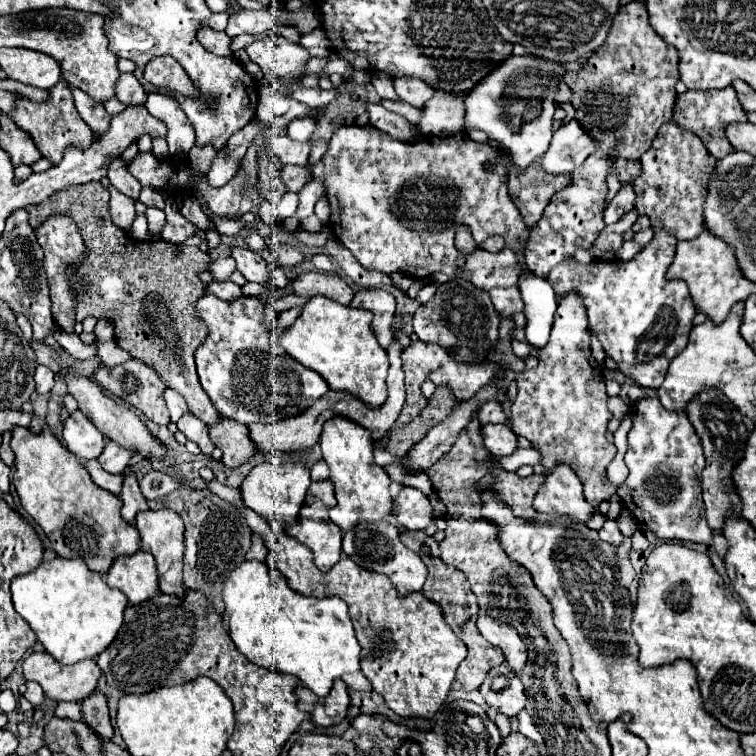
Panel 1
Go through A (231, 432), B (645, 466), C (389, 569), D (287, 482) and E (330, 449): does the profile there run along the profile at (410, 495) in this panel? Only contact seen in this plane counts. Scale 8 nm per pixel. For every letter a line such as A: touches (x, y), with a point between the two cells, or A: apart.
A: apart
B: apart
C: touches (393, 523)
D: apart
E: touches (392, 510)

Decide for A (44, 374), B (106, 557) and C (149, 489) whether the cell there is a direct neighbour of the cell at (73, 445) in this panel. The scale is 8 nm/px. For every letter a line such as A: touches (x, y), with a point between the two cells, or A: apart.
A: apart
B: touches (72, 453)
C: apart

